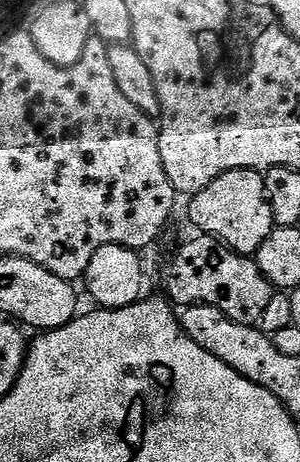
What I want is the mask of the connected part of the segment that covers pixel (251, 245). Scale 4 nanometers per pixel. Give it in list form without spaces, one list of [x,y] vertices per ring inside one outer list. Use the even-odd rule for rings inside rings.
[[[257,169],[228,171],[220,179],[212,179],[204,191],[193,194],[189,201],[190,221],[198,228],[197,232],[221,241],[234,253],[257,254],[264,239],[276,228],[266,194],[266,179]]]

